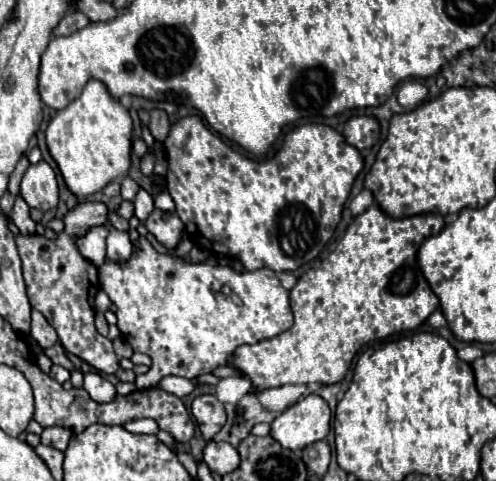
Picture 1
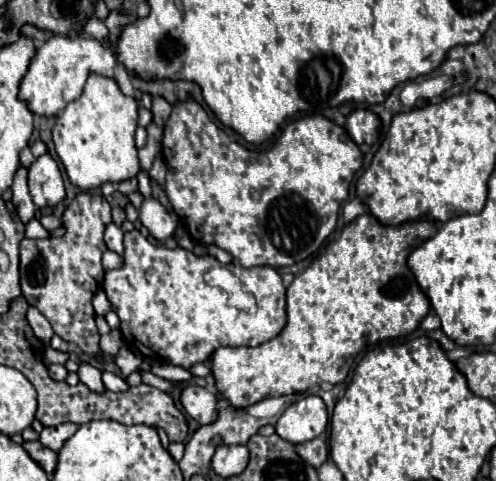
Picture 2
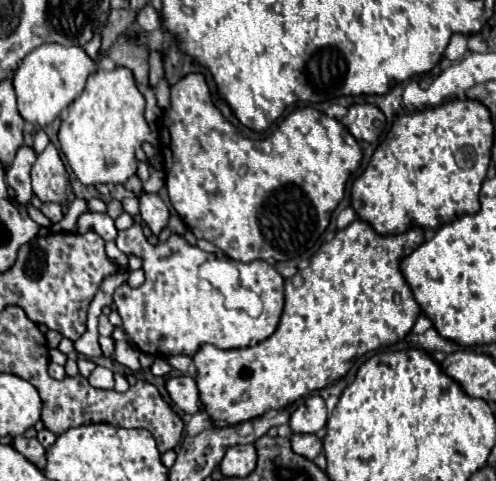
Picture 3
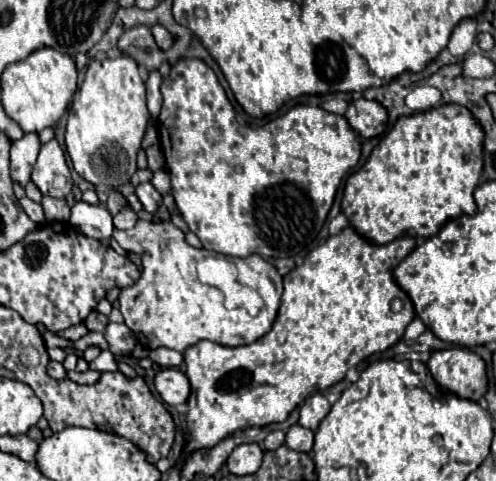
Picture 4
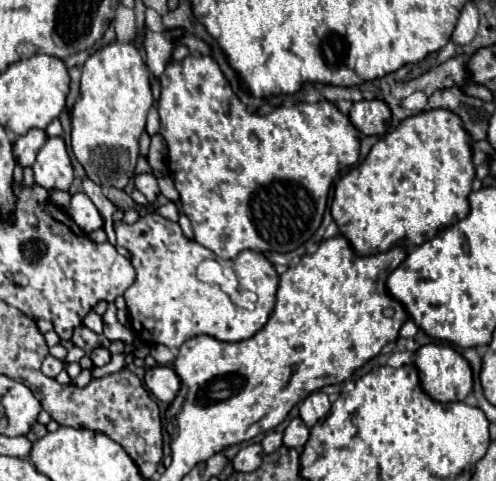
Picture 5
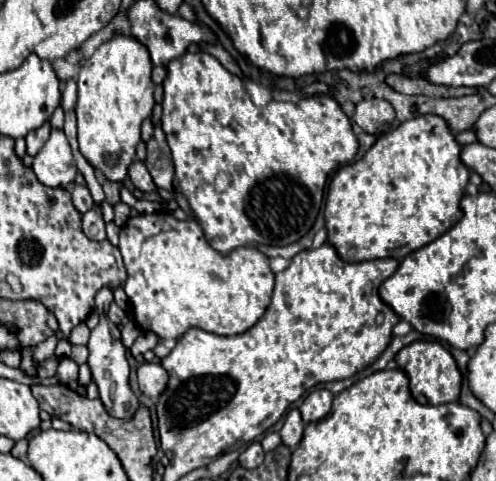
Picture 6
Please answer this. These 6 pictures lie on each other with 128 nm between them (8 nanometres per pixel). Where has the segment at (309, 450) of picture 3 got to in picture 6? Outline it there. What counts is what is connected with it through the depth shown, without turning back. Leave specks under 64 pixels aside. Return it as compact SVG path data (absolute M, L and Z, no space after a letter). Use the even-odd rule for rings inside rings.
M296 408L288 412L288 416L284 420L284 426L280 430L280 436L282 436L282 442L288 448L296 448L300 444L300 440L304 436L304 424L302 424L302 416Z

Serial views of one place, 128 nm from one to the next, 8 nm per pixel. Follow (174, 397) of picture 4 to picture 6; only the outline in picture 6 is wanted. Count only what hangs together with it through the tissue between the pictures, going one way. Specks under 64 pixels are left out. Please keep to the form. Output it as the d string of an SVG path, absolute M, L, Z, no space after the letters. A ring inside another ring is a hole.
M144 362L138 368L138 386L148 398L158 400L168 386L168 372L158 362Z

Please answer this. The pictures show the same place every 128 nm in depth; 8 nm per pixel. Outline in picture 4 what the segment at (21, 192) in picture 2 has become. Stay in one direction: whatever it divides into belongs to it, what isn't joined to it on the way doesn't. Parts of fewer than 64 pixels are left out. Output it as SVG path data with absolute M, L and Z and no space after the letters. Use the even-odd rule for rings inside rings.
M26 134L22 140L12 142L10 150L10 176L16 184L26 186L30 182L32 166L36 164L40 152L38 134Z

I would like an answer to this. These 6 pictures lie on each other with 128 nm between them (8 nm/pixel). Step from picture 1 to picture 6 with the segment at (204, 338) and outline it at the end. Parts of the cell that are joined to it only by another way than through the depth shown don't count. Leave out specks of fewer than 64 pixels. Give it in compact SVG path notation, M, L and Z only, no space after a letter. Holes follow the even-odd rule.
M170 212L134 216L120 230L118 248L128 270L124 292L132 304L134 320L142 332L154 332L160 340L178 340L190 328L200 328L220 336L244 334L264 316L272 300L274 272L270 270L268 258L254 246L242 246L228 256L220 256L208 246L194 218L180 222Z

